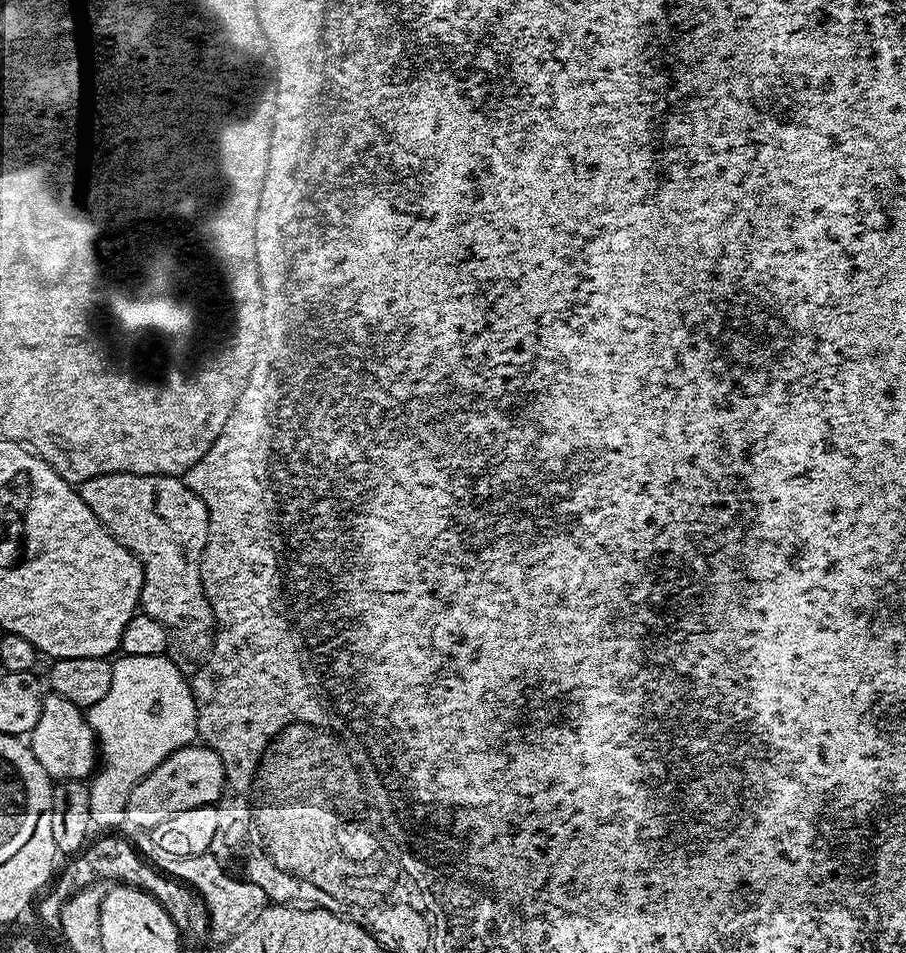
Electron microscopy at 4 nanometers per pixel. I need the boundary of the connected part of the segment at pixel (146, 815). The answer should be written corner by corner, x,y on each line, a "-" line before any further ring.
189,746
178,749
174,754
166,757
157,768
150,770
150,774
146,774
146,778
142,778
136,783
134,790
128,796
126,809
127,823
129,825
132,823
133,829
150,830
154,826
166,822
166,818
174,818
174,814
179,814
182,810
194,810
196,806
216,804
220,797
223,796
226,777
222,766
222,758
218,758
218,754
213,748
207,746
196,747

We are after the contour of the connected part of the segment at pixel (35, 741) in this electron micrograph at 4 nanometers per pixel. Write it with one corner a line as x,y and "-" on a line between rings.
49,691
44,697
38,722
30,733
30,747
34,758
38,758
38,766
42,766
53,781
84,782
97,771
98,741
96,732
88,724
85,709
74,706
74,702
56,692

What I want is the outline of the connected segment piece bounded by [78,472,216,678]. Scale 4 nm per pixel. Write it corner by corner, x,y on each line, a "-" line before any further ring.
111,472
105,476
95,476
85,480
83,484
79,485
78,491
82,502
86,502
86,506
90,506
90,510
98,517
101,524
140,559
140,563
144,566
144,581
140,591
139,607
142,609
143,615
162,622
162,626
168,635
168,650
166,653
168,659
174,662
174,666
178,666
178,670
185,678
195,676
196,671
212,656
212,651
216,645
216,616
212,613
212,607
204,593
202,578
200,577
200,561
204,558
204,547
208,541
208,511
206,506
195,492
190,491
187,483
178,476
136,476
133,472

